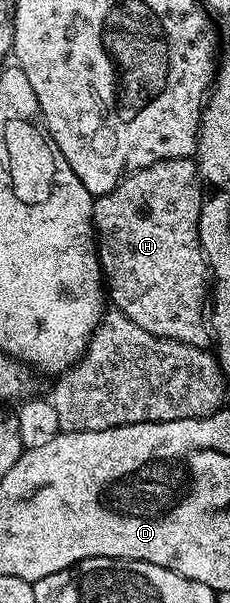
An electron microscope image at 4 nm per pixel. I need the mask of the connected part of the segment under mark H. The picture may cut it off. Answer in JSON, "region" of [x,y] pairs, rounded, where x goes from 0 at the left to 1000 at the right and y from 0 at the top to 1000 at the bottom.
{"region":[[[835,262],[717,264],[591,287],[557,287],[509,310],[491,310],[491,317],[409,328],[396,358],[422,395],[430,443],[448,449],[457,486],[478,504],[578,529],[596,542],[665,549],[665,556],[870,575],[909,566],[909,546],[891,537],[909,448],[865,401],[865,358],[891,332],[878,312],[865,275]]]}

